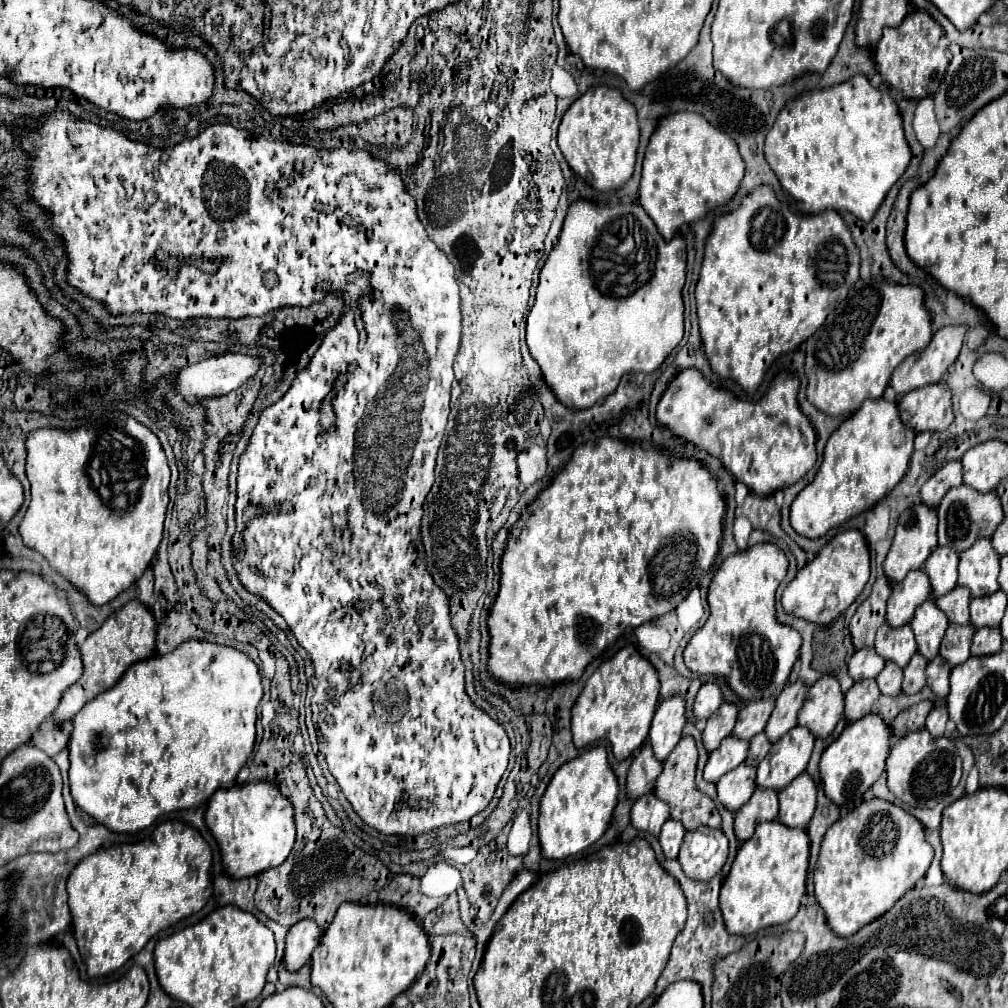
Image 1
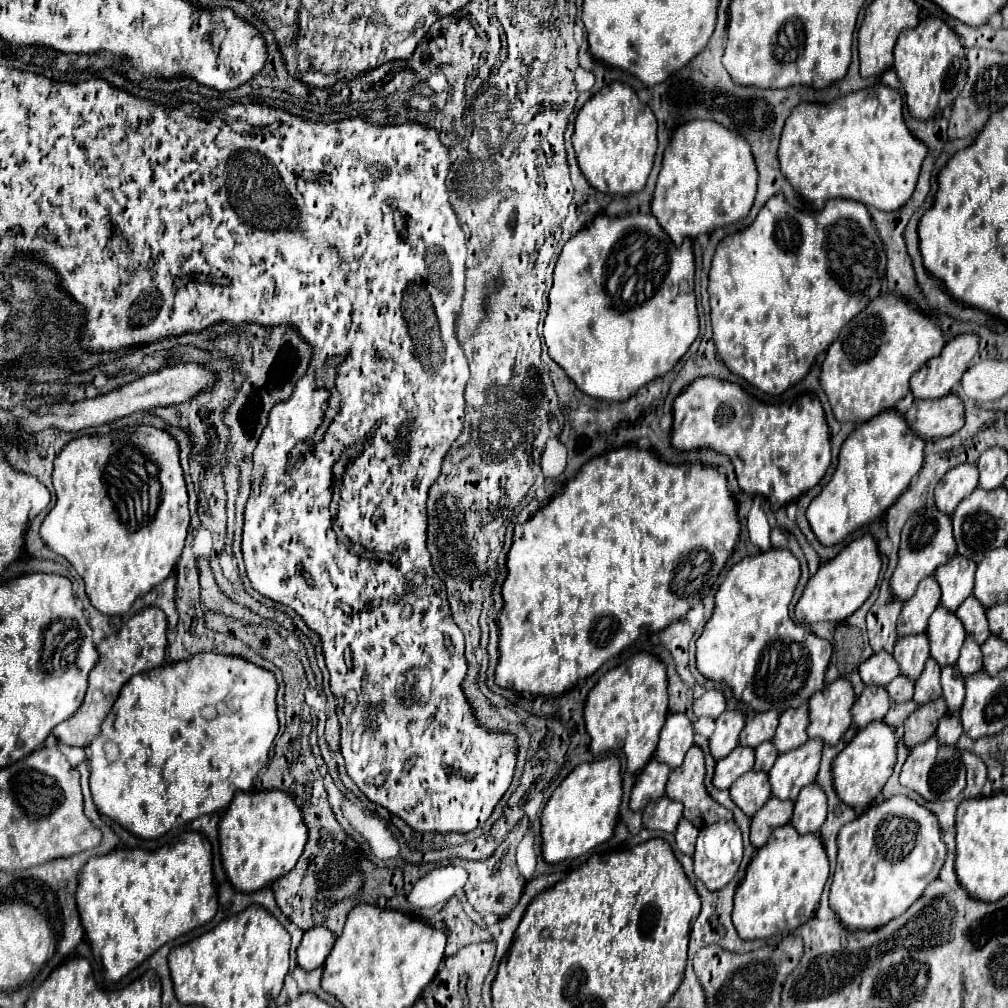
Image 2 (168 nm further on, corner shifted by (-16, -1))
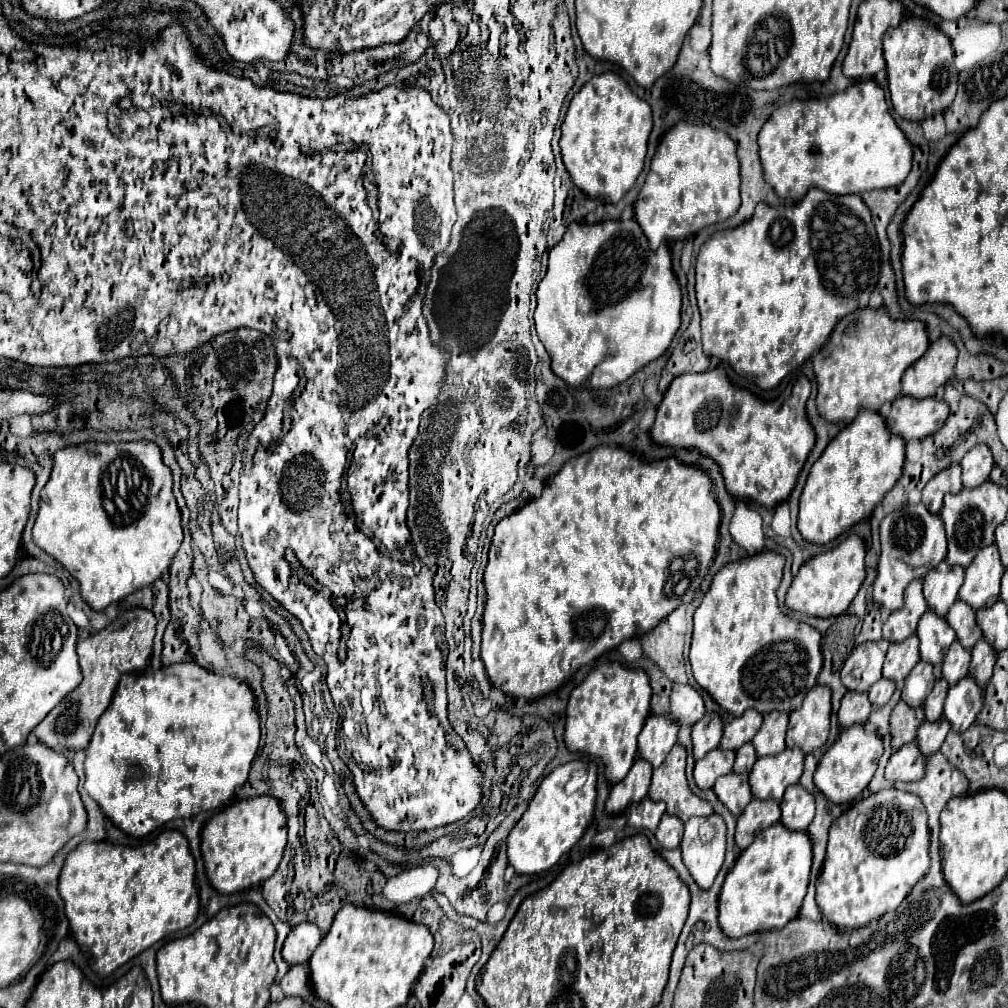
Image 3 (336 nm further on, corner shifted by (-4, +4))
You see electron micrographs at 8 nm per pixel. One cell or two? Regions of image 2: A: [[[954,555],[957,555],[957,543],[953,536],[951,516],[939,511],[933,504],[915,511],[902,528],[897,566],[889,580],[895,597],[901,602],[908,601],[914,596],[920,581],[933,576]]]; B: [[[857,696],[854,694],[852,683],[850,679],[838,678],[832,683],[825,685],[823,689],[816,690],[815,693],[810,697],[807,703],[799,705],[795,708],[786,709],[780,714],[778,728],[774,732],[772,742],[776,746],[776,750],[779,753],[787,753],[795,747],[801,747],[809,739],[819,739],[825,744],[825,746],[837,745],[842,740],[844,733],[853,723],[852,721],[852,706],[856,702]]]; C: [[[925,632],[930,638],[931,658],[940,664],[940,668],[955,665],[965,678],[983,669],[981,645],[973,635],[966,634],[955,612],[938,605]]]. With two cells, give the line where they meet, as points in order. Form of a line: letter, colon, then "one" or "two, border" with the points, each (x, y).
A: one
B: two, border (807, 703), (808, 726), (806, 731), (809, 737)
C: two, border (967, 634), (964, 637), (955, 664)

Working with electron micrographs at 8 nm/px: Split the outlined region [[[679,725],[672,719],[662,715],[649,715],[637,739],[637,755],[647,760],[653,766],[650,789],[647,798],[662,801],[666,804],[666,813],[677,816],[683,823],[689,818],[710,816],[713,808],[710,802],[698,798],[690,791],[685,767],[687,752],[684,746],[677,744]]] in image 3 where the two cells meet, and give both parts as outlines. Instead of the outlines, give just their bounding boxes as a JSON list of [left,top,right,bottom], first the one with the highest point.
[[637,715,679,768],[647,744,713,823]]

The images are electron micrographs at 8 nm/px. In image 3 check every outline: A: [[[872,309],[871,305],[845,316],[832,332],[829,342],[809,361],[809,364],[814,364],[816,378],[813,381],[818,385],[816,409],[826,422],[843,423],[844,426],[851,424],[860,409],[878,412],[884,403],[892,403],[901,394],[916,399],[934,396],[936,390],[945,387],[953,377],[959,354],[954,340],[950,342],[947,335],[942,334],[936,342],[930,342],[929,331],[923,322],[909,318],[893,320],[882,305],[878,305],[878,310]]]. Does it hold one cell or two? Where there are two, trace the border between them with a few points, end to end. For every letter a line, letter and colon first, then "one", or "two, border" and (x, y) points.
A: two, border (931, 342), (923, 354), (903, 372), (900, 380), (900, 391), (902, 393)

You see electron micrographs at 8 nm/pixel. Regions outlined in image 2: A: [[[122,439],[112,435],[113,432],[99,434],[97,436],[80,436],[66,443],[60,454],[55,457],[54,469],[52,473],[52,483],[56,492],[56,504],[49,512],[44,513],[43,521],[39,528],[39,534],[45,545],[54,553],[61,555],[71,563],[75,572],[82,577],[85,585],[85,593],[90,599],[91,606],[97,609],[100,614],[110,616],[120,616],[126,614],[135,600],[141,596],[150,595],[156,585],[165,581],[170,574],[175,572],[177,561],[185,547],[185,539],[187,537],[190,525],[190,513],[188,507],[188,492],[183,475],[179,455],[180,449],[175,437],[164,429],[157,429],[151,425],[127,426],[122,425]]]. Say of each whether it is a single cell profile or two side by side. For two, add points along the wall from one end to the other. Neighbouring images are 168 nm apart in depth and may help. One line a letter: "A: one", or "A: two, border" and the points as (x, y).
A: one

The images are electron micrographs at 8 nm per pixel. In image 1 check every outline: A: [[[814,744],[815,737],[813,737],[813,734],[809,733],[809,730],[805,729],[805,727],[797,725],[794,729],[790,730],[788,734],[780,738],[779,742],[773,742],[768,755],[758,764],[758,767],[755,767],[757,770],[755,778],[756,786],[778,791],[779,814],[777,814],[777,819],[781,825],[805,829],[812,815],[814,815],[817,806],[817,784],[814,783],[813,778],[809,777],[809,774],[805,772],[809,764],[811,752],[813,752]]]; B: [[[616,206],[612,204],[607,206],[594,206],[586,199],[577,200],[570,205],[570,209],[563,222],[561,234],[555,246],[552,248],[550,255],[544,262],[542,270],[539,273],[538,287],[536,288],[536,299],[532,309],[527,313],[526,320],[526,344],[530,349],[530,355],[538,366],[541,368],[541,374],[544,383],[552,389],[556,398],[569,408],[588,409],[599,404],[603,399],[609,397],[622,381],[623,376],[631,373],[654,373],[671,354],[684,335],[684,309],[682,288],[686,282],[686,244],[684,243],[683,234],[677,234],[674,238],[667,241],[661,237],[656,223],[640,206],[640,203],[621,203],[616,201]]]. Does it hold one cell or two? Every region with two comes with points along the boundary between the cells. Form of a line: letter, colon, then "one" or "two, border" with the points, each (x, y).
A: two, border (804, 771), (791, 781), (778, 791)
B: one

